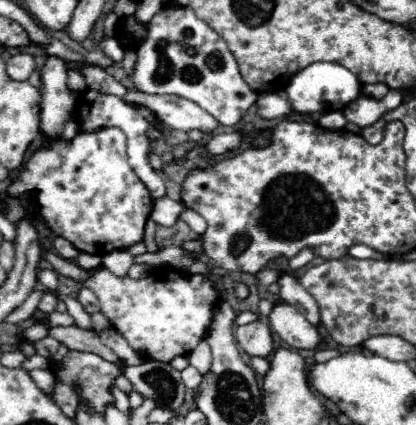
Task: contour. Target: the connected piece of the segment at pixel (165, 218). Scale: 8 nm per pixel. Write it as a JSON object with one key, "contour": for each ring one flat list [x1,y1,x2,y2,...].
{"contour":[[164,196,160,200,154,200,154,208,152,208,150,218,160,226,172,226,178,220,182,210,184,210,184,206,180,202,174,202]]}

